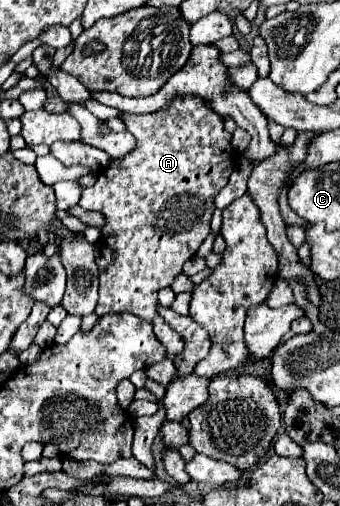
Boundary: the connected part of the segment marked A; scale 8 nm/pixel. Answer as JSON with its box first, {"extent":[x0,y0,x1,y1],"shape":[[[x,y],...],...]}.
{"extent":[79,94,237,354],"shape":[[[185,94],[185,98],[173,98],[173,102],[169,102],[169,106],[167,106],[165,110],[155,110],[153,114],[141,114],[141,116],[137,116],[137,114],[125,114],[125,112],[121,112],[119,118],[121,118],[123,124],[127,126],[127,132],[133,134],[133,138],[135,138],[137,144],[135,144],[133,152],[129,152],[127,156],[111,158],[109,164],[105,166],[105,170],[97,176],[97,182],[95,182],[93,186],[85,188],[85,190],[81,192],[81,200],[79,200],[79,206],[81,206],[81,208],[85,208],[85,210],[95,210],[95,212],[103,214],[105,224],[103,224],[103,226],[97,226],[97,228],[99,228],[99,234],[101,234],[99,244],[103,244],[103,246],[107,246],[107,248],[113,250],[113,262],[111,262],[105,270],[99,272],[99,302],[97,302],[95,314],[97,314],[97,316],[103,316],[103,314],[109,314],[109,312],[131,312],[131,314],[135,314],[135,316],[139,316],[139,318],[143,318],[143,320],[149,320],[149,322],[155,326],[155,336],[157,336],[157,340],[167,348],[167,352],[179,354],[179,352],[183,350],[183,338],[181,338],[173,328],[169,328],[169,326],[163,322],[163,318],[155,312],[155,308],[157,308],[157,290],[163,288],[163,286],[171,286],[171,280],[173,280],[177,274],[181,274],[181,266],[183,266],[189,258],[193,258],[193,256],[197,254],[197,250],[199,250],[199,246],[203,244],[205,236],[211,232],[209,222],[211,222],[211,214],[213,214],[213,210],[215,210],[213,198],[215,198],[215,194],[227,184],[227,180],[229,180],[229,176],[231,176],[231,172],[233,172],[231,166],[233,166],[233,158],[237,156],[237,152],[235,152],[233,146],[231,146],[231,134],[225,130],[223,118],[221,118],[217,112],[209,110],[209,108],[205,106],[203,98],[193,98],[193,94]]]}

